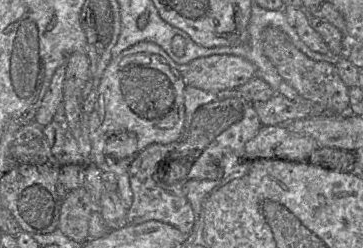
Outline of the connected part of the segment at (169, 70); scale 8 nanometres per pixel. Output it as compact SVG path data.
M142 41L112 57L101 77L95 108L89 117L91 141L90 162L102 172L111 172L117 178L117 193L126 210L133 202L129 167L135 156L116 160L105 154L111 136L132 132L137 137L137 153L151 144L167 145L179 139L184 128L186 83L182 67L175 63L157 44Z

